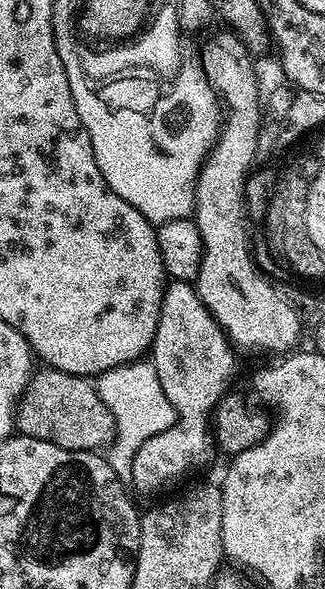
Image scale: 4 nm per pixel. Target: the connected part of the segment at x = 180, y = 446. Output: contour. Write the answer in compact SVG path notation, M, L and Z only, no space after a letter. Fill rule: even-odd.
M168 282L161 313L157 321L157 333L149 362L157 369L157 381L161 381L161 389L165 397L169 397L169 405L175 410L175 423L161 433L149 437L141 449L133 457L131 466L130 486L143 495L162 496L166 487L175 487L182 479L190 477L194 471L199 471L214 455L217 455L217 444L213 434L213 412L220 399L228 394L231 378L235 375L236 348L227 338L219 322L209 313L209 309L199 300L199 292L191 283Z

